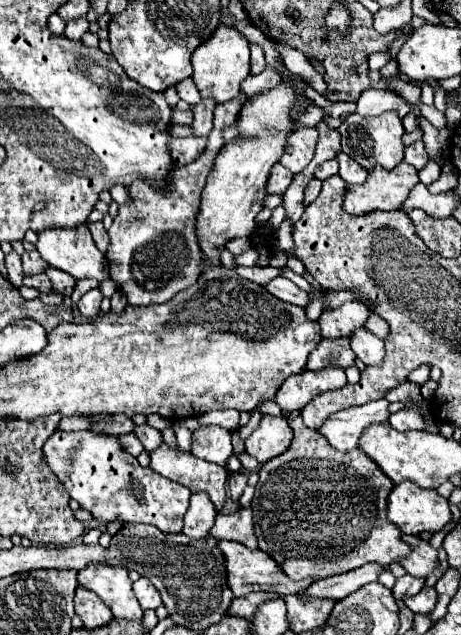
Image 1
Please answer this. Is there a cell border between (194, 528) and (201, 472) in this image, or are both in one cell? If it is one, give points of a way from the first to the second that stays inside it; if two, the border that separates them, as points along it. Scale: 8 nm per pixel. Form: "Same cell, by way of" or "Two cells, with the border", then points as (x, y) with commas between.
Two cells, with the border (192, 493), (208, 493), (210, 500), (213, 502), (213, 505), (215, 505), (215, 507), (219, 510)

